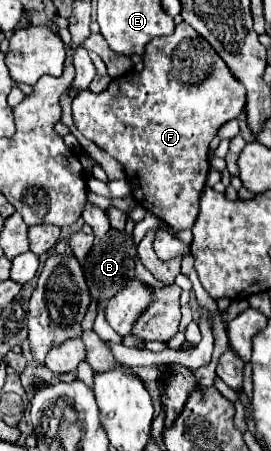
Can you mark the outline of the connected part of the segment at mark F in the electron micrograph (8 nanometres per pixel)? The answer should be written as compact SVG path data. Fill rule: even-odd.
M186 23L176 25L174 33L168 37L152 39L144 49L142 63L142 71L130 71L128 75L112 79L108 89L102 93L92 93L90 89L80 91L72 99L74 125L86 139L100 145L124 167L132 197L144 209L176 231L190 229L198 217L198 201L210 171L208 145L226 121L236 119L242 113L244 89L240 83L236 83L234 75L210 47L210 43Z

